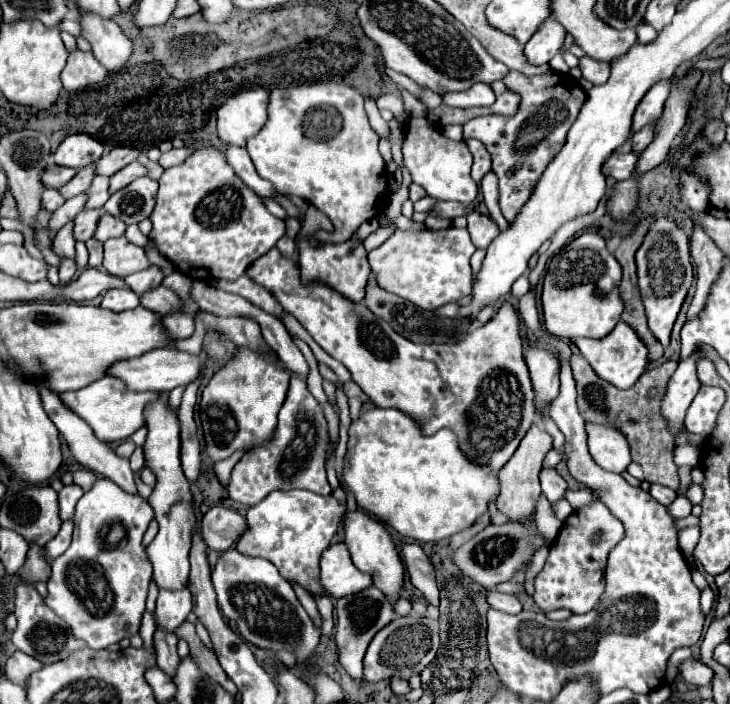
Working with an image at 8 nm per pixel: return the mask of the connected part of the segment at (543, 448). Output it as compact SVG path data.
M535 424L529 428L529 432L523 436L519 448L511 456L511 460L499 470L499 496L497 496L497 508L499 512L505 512L509 518L529 518L535 512L535 502L541 494L539 488L539 470L543 464L545 454L553 448L553 438L537 428Z

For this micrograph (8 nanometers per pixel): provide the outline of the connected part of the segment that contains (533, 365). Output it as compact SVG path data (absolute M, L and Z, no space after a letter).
M533 346L525 354L525 362L529 366L537 408L549 408L547 402L559 394L557 370L561 370L561 366L557 366L557 354L549 354L549 350L541 346Z

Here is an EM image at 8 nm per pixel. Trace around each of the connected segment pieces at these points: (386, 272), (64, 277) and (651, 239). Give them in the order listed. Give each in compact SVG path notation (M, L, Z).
M465 228L447 230L397 230L385 244L369 252L371 270L377 274L377 284L423 310L437 310L443 304L459 302L471 294L471 266L469 258L477 248L473 246Z
M59 258L59 260L61 260L61 264L59 264L59 280L65 284L65 282L69 282L73 278L77 266L75 266L75 260L71 260L71 258Z
M657 218L651 224L649 232L645 234L643 244L635 254L635 262L637 262L639 290L649 318L649 328L663 346L669 346L673 324L695 278L691 256L689 256L689 236L673 220Z

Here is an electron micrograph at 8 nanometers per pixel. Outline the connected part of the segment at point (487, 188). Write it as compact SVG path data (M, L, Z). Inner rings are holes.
M489 172L483 182L481 182L481 192L483 192L483 198L485 198L485 204L489 208L489 214L491 218L497 222L497 226L501 231L506 230L509 226L509 222L501 214L499 206L497 206L497 176L493 172Z

